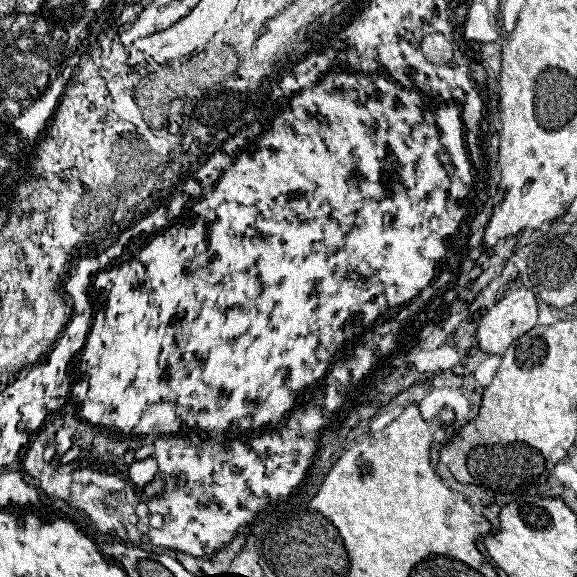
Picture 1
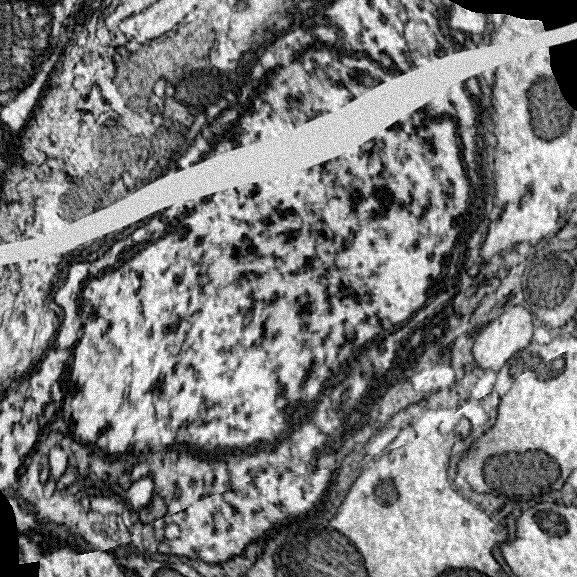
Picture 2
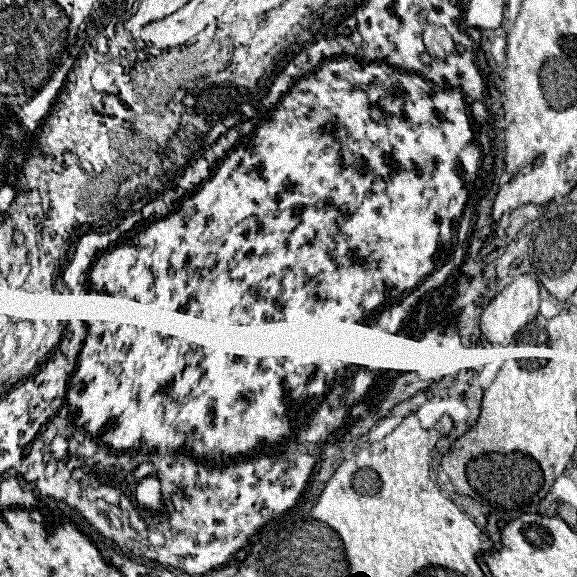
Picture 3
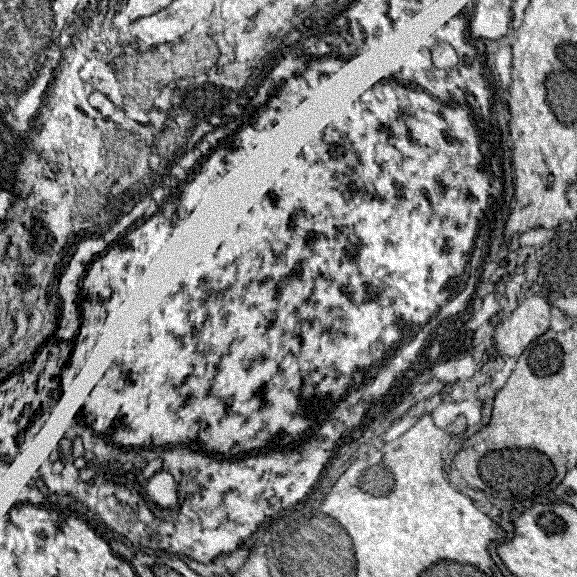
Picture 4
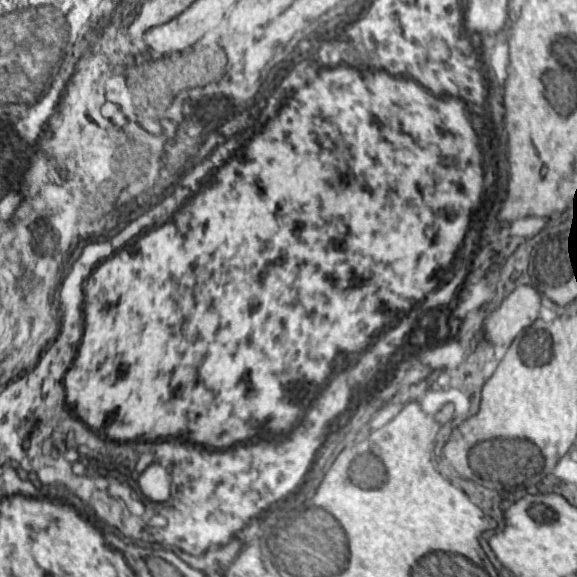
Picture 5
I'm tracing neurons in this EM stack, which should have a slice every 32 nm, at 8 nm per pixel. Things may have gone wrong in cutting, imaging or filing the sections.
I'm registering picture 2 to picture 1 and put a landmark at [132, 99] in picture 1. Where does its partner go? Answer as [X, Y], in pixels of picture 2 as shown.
[115, 85]

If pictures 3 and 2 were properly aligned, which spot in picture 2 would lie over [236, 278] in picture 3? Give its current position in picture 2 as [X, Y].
[227, 301]

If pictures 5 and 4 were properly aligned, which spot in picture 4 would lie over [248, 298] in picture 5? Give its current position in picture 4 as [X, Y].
[265, 313]

